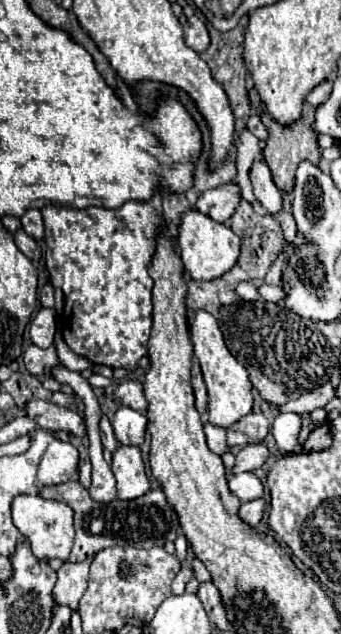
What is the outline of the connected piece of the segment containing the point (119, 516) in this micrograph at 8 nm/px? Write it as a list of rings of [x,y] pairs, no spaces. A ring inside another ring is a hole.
[[[65,482],[63,486],[45,486],[39,492],[41,498],[51,498],[55,502],[63,502],[71,506],[75,512],[73,516],[73,526],[75,526],[75,542],[71,548],[69,562],[81,562],[83,558],[103,550],[111,544],[119,546],[135,546],[135,548],[153,548],[153,546],[163,546],[165,542],[173,542],[179,534],[179,520],[173,508],[167,504],[165,494],[161,490],[151,490],[131,502],[123,500],[113,500],[109,504],[101,504],[91,500],[89,492],[77,482]]]

